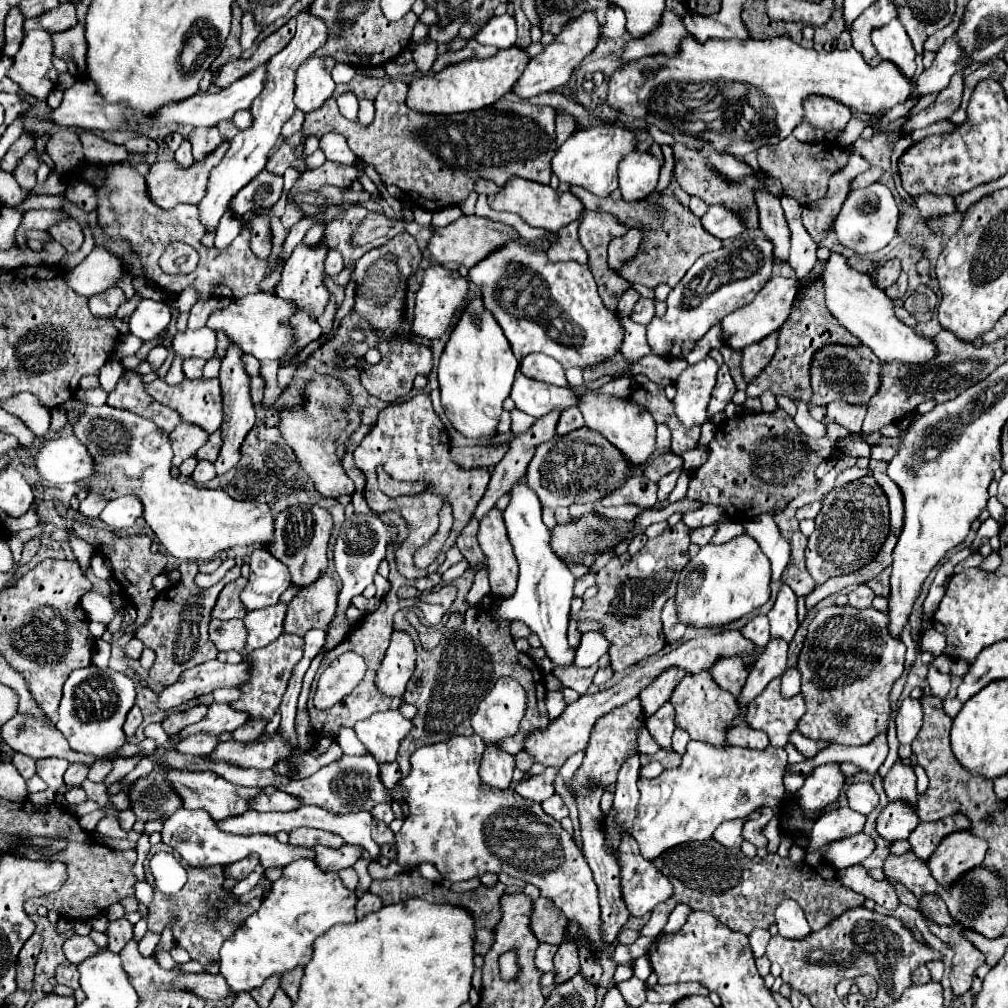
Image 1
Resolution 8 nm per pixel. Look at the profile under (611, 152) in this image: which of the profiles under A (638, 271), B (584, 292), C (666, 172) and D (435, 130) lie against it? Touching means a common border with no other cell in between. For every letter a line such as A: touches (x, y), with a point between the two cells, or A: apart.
A: touches (589, 191)
B: apart
C: apart
D: touches (551, 160)

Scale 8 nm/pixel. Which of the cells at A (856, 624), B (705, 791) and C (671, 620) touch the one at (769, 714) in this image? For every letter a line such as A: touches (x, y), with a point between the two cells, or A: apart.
A: touches (805, 709)
B: touches (777, 747)
C: apart

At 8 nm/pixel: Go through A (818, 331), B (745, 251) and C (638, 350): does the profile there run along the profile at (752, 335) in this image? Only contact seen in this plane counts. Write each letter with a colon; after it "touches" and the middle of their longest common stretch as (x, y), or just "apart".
A: touches (789, 314)
B: touches (748, 303)
C: apart

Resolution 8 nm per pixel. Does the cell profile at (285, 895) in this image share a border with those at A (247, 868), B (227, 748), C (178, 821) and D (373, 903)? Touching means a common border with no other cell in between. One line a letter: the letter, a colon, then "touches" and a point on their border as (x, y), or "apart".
A: apart
B: apart
C: touches (298, 858)
D: touches (355, 910)

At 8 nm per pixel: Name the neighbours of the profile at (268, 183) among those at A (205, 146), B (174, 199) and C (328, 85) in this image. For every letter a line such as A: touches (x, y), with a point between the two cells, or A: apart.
A: apart
B: apart
C: apart

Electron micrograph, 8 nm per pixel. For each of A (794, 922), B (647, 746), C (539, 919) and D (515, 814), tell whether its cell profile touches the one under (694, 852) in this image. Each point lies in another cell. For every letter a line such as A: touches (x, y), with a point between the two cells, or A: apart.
A: touches (801, 909)
B: apart
C: apart
D: touches (647, 937)

